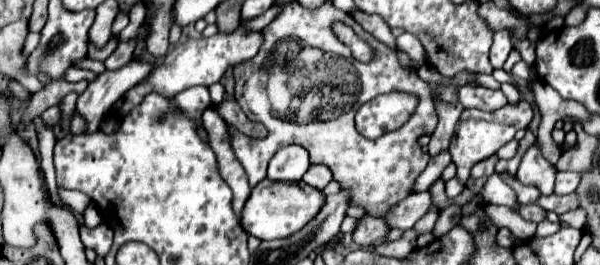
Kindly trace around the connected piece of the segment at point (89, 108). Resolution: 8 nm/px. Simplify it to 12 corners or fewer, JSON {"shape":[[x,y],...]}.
{"shape":[[131,60],[97,74],[77,100],[77,112],[97,132],[103,116],[153,70]]}

